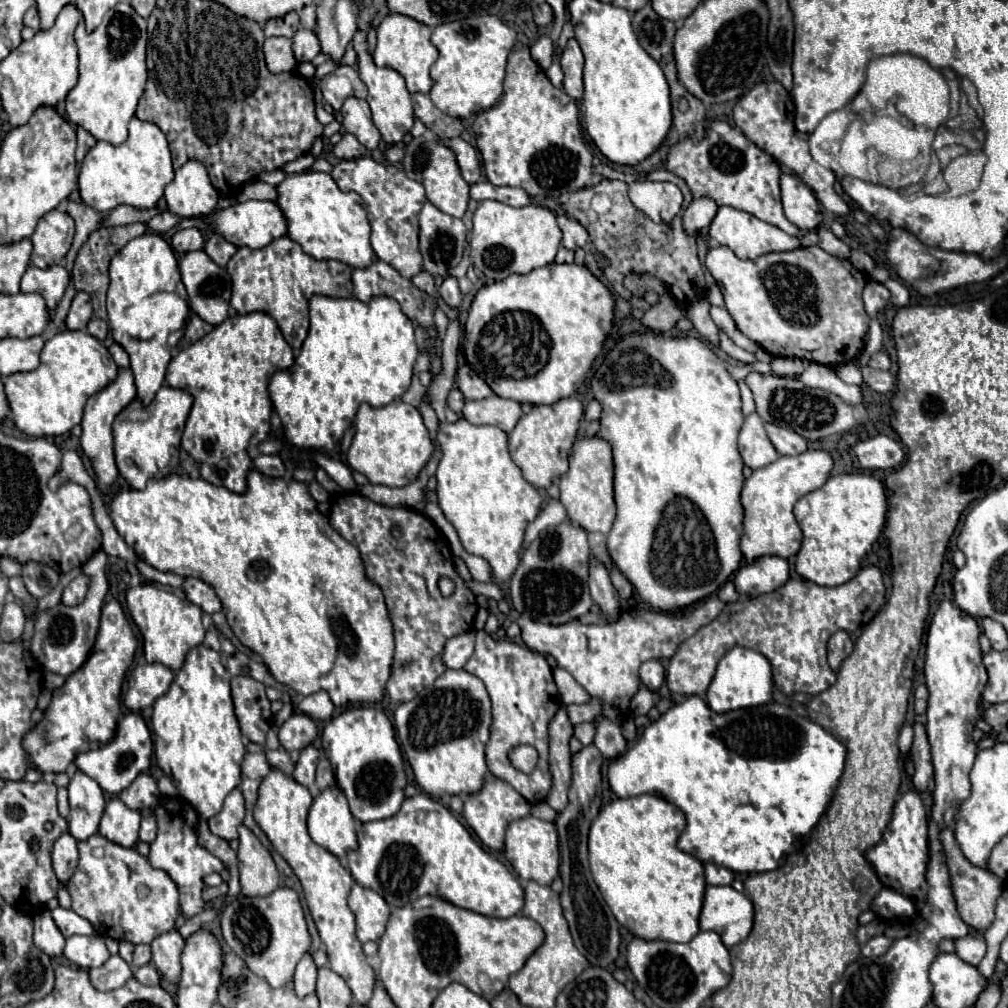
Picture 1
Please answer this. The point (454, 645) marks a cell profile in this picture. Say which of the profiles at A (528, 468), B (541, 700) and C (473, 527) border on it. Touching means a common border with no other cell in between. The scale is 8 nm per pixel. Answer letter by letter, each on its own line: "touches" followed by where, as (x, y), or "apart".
A: apart
B: touches (473, 651)
C: apart

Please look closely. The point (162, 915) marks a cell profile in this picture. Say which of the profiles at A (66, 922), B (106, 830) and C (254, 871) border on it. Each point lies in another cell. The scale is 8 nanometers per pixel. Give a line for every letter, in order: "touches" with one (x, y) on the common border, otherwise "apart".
A: touches (85, 918)
B: touches (114, 841)
C: apart

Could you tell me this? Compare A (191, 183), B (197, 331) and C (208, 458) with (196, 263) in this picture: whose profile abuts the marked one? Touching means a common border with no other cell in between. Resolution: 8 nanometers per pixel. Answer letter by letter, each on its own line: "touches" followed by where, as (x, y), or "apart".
A: apart
B: touches (202, 319)
C: touches (224, 320)

